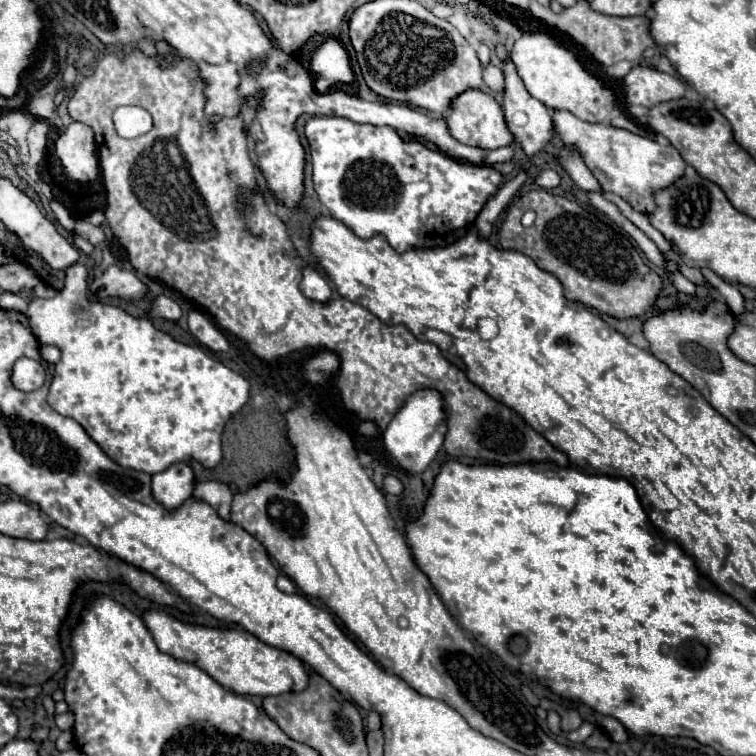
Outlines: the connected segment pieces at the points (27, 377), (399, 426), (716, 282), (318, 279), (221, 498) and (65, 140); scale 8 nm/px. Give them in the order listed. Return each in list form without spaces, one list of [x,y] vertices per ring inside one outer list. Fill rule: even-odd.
[[[23,357],[23,359],[19,359],[15,363],[11,381],[21,391],[35,391],[35,389],[39,389],[43,385],[45,371],[43,371],[43,367],[37,361]]]
[[[421,389],[407,399],[405,407],[387,425],[383,433],[383,445],[387,453],[399,463],[399,467],[411,473],[423,473],[427,465],[435,459],[437,451],[441,449],[445,431],[447,431],[447,415],[443,411],[441,395],[433,389]]]
[[[703,269],[703,275],[705,275],[707,281],[723,295],[723,299],[727,301],[729,309],[731,309],[735,315],[743,315],[743,313],[747,311],[747,309],[745,309],[745,299],[743,299],[743,295],[737,291],[737,287],[725,283],[719,275],[715,275],[715,273],[707,271],[707,269]]]
[[[305,265],[303,281],[301,281],[301,293],[307,299],[313,299],[313,301],[329,301],[331,287],[329,287],[325,277],[315,267]]]
[[[203,481],[197,483],[193,489],[193,495],[201,501],[207,501],[223,519],[229,519],[231,513],[231,499],[233,499],[233,491],[219,481]]]
[[[71,123],[65,133],[55,141],[57,157],[65,173],[79,183],[97,179],[99,175],[99,157],[95,147],[95,133],[89,125]]]

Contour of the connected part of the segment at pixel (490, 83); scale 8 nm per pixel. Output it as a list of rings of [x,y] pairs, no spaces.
[[[493,63],[483,69],[483,81],[491,91],[503,91],[503,71]]]

